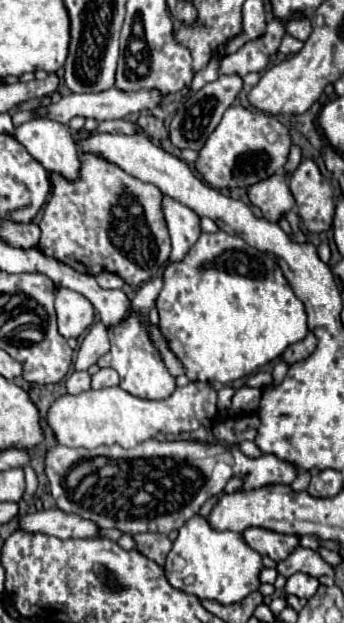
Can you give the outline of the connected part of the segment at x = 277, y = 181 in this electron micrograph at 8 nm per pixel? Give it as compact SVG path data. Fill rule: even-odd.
M282 174L270 176L268 180L262 180L260 184L248 188L248 198L270 222L278 222L278 218L282 218L294 206L294 198Z

